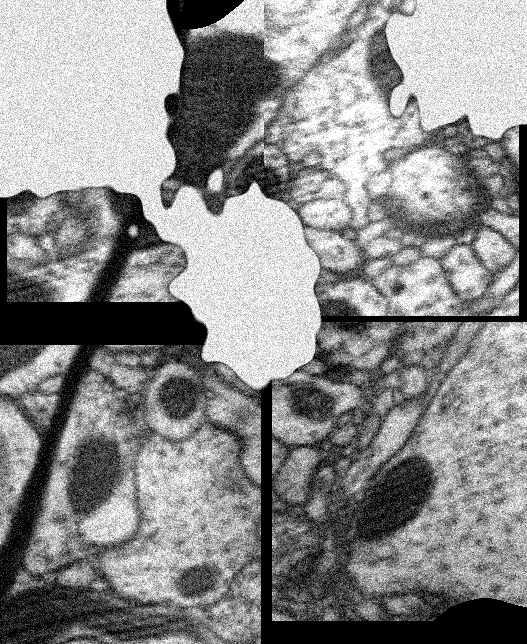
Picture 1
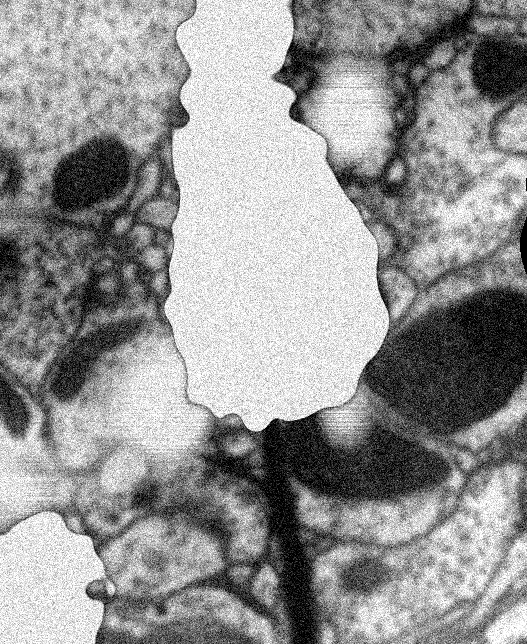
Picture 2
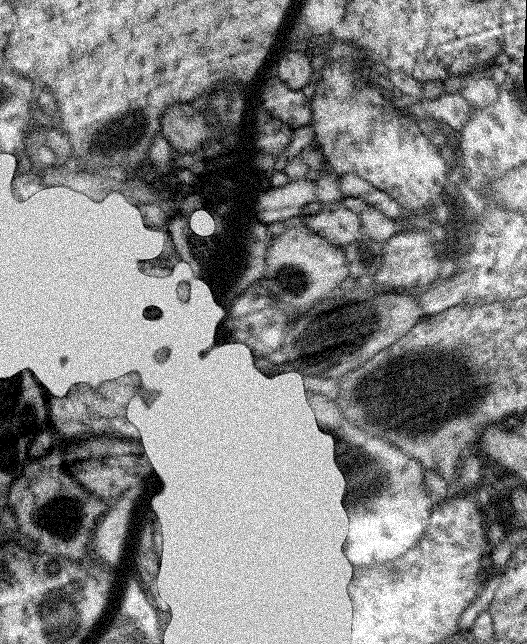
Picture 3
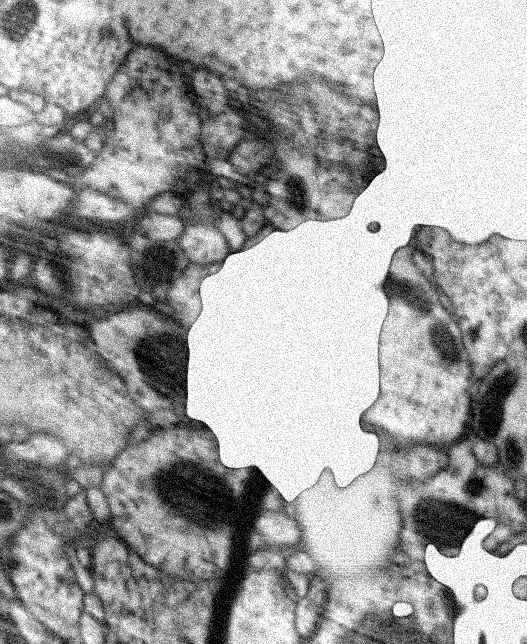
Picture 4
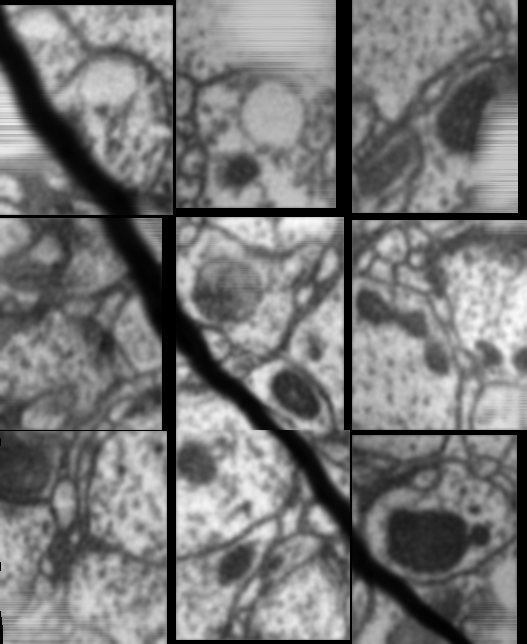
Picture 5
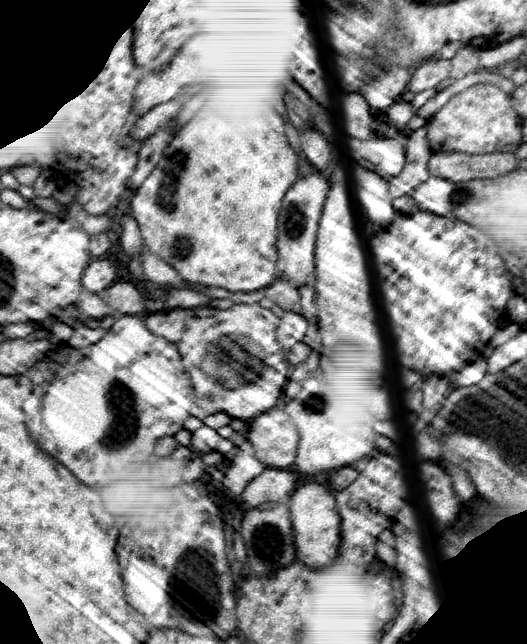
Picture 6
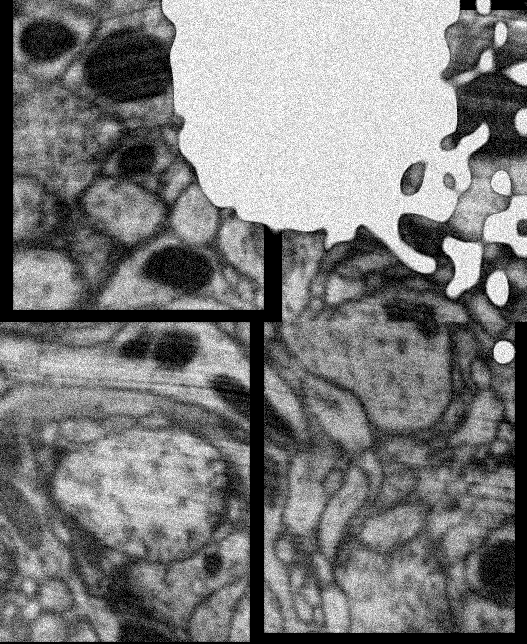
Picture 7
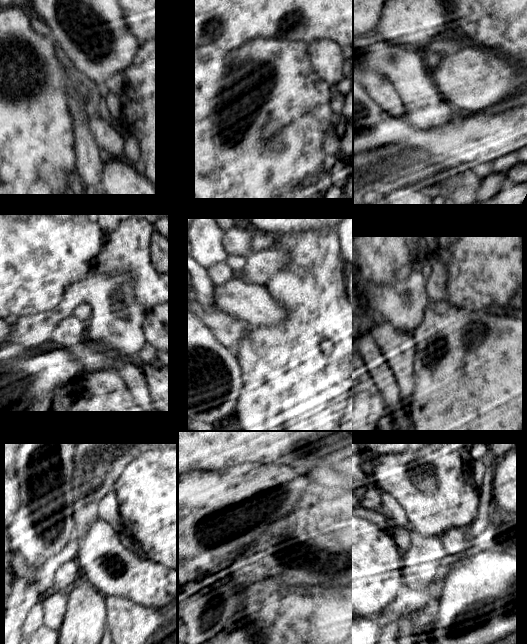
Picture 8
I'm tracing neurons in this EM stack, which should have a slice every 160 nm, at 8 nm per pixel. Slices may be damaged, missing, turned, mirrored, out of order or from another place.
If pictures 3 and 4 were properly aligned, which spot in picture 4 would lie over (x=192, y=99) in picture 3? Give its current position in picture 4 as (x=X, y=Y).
(x=370, y=114)

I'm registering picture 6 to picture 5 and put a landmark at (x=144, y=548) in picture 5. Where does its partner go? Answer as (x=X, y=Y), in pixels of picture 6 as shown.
(x=501, y=269)

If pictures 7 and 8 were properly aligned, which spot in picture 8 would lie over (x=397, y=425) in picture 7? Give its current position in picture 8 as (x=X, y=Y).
(x=311, y=223)

